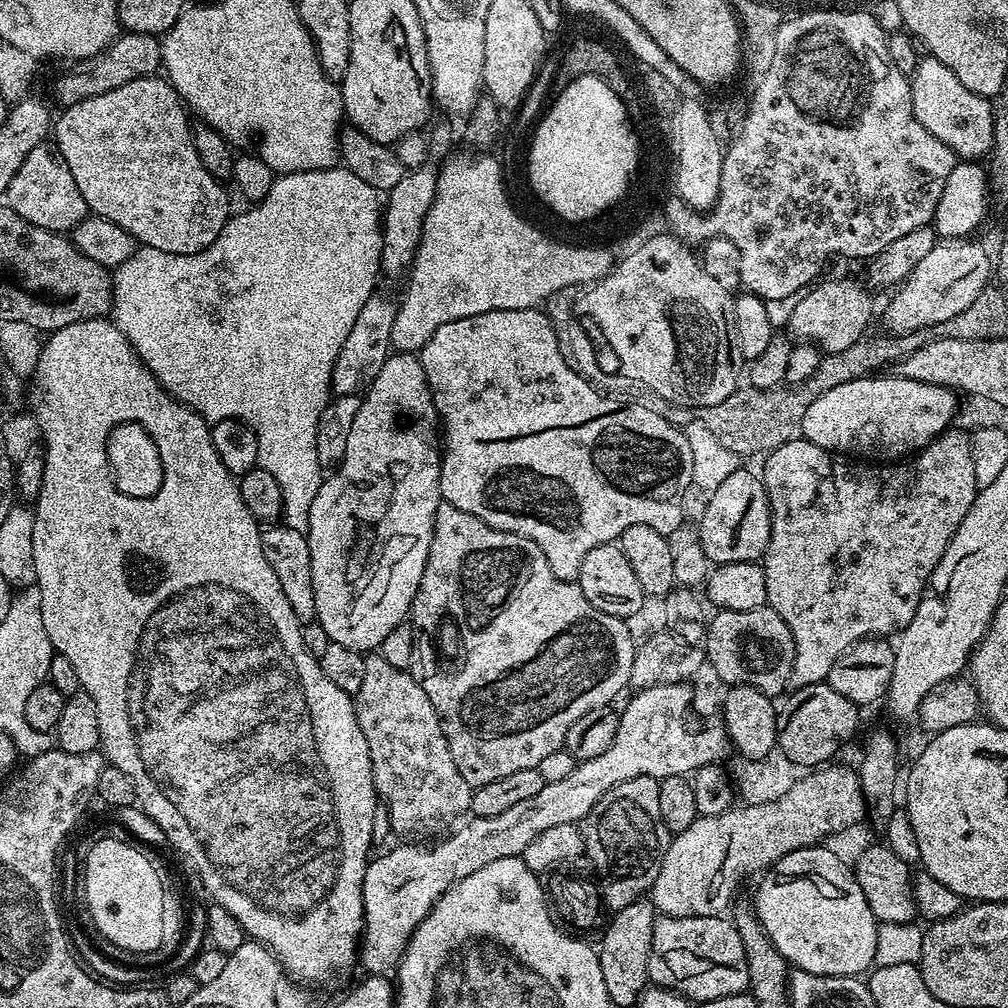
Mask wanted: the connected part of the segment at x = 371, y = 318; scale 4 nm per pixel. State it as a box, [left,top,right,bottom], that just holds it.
[331,294,396,396]

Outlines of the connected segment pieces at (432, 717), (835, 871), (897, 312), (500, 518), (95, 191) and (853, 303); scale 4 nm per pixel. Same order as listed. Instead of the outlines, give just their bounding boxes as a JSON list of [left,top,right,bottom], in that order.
[[354,654,473,832],[754,847,878,977],[884,238,994,335],[418,307,693,581],[54,75,230,254],[787,280,873,354]]

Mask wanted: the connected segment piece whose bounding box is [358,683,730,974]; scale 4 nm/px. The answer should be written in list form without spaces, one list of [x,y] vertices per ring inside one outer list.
[[[687,683],[674,685],[658,685],[653,688],[641,688],[636,697],[620,712],[618,734],[614,734],[614,742],[598,758],[590,758],[577,763],[574,770],[559,782],[544,784],[534,798],[526,798],[526,802],[517,802],[503,814],[494,814],[494,818],[472,816],[465,819],[457,832],[449,834],[445,840],[437,844],[400,844],[380,857],[369,859],[368,869],[364,875],[364,931],[358,945],[359,963],[364,963],[364,972],[368,974],[388,974],[399,965],[402,954],[415,930],[430,914],[430,910],[462,878],[474,874],[474,870],[482,870],[482,866],[490,866],[490,862],[498,862],[498,858],[511,856],[523,857],[526,846],[530,846],[533,838],[538,838],[542,830],[550,830],[550,826],[563,824],[580,824],[590,814],[594,802],[606,794],[606,790],[614,790],[622,782],[630,782],[630,778],[649,776],[661,781],[671,776],[688,776],[702,766],[723,761],[723,756],[730,752],[730,741],[723,723],[702,722],[692,709],[692,691]]]

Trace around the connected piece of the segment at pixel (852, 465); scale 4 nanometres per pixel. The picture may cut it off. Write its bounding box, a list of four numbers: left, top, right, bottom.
[762,431,978,689]

